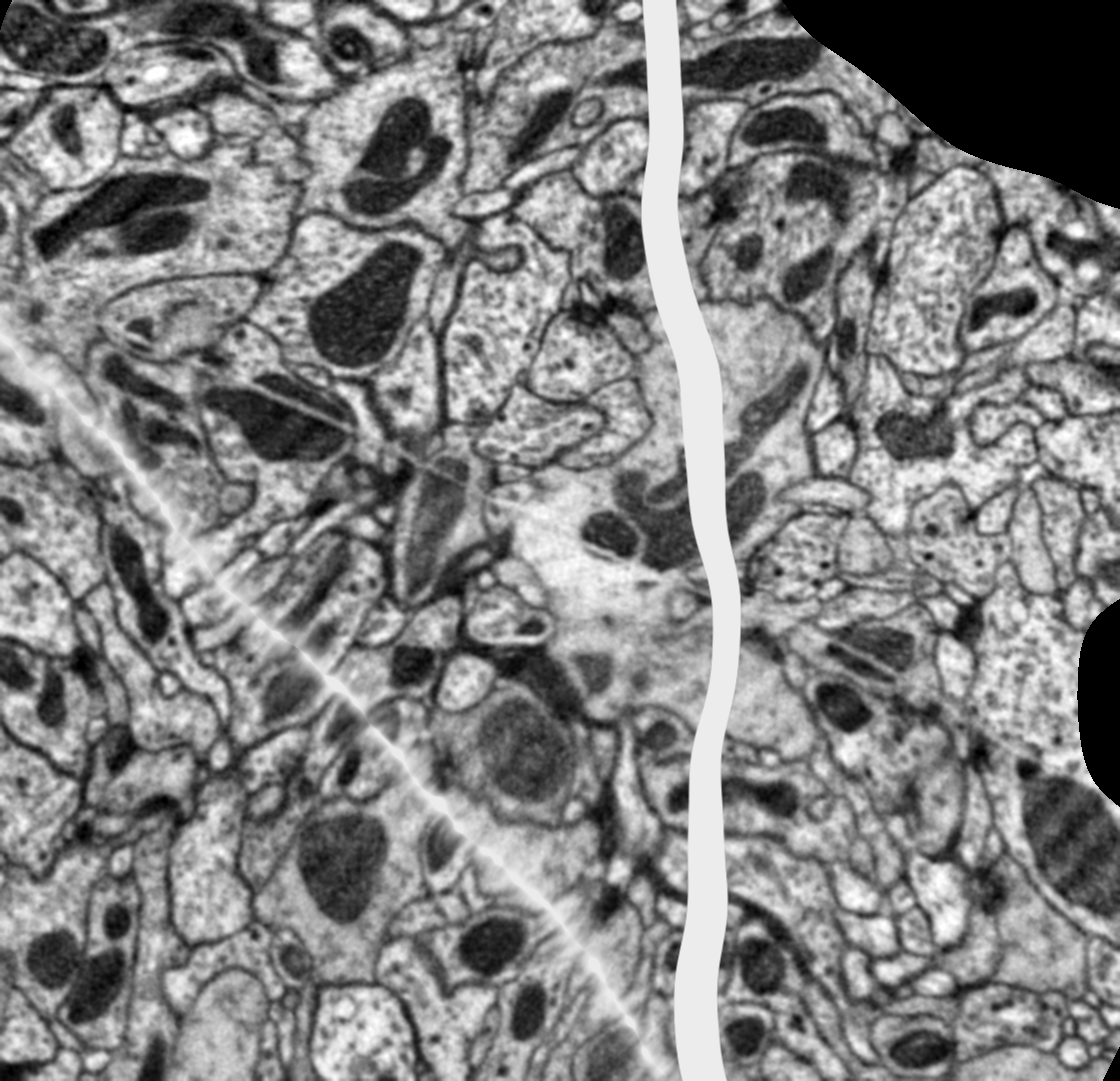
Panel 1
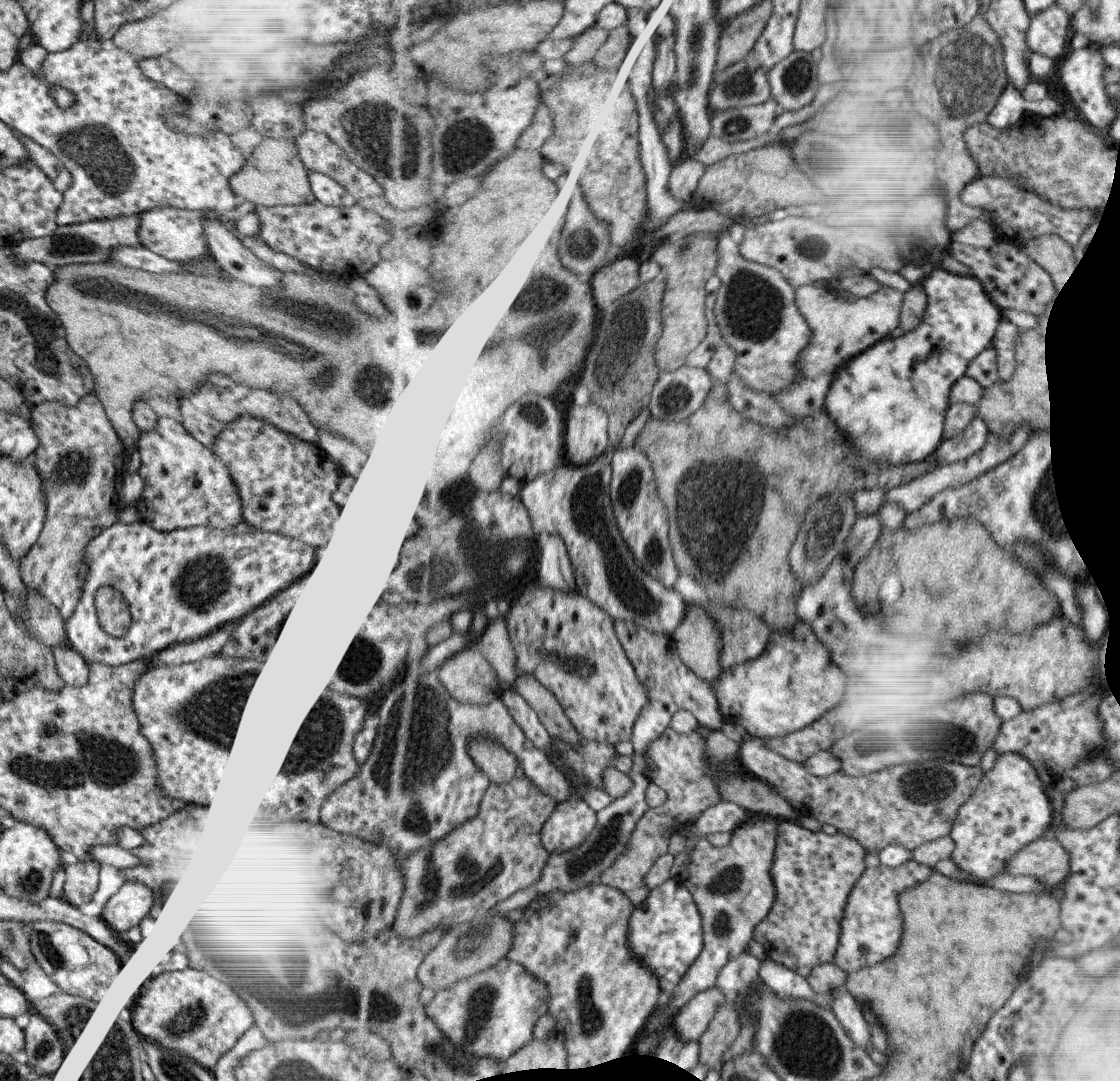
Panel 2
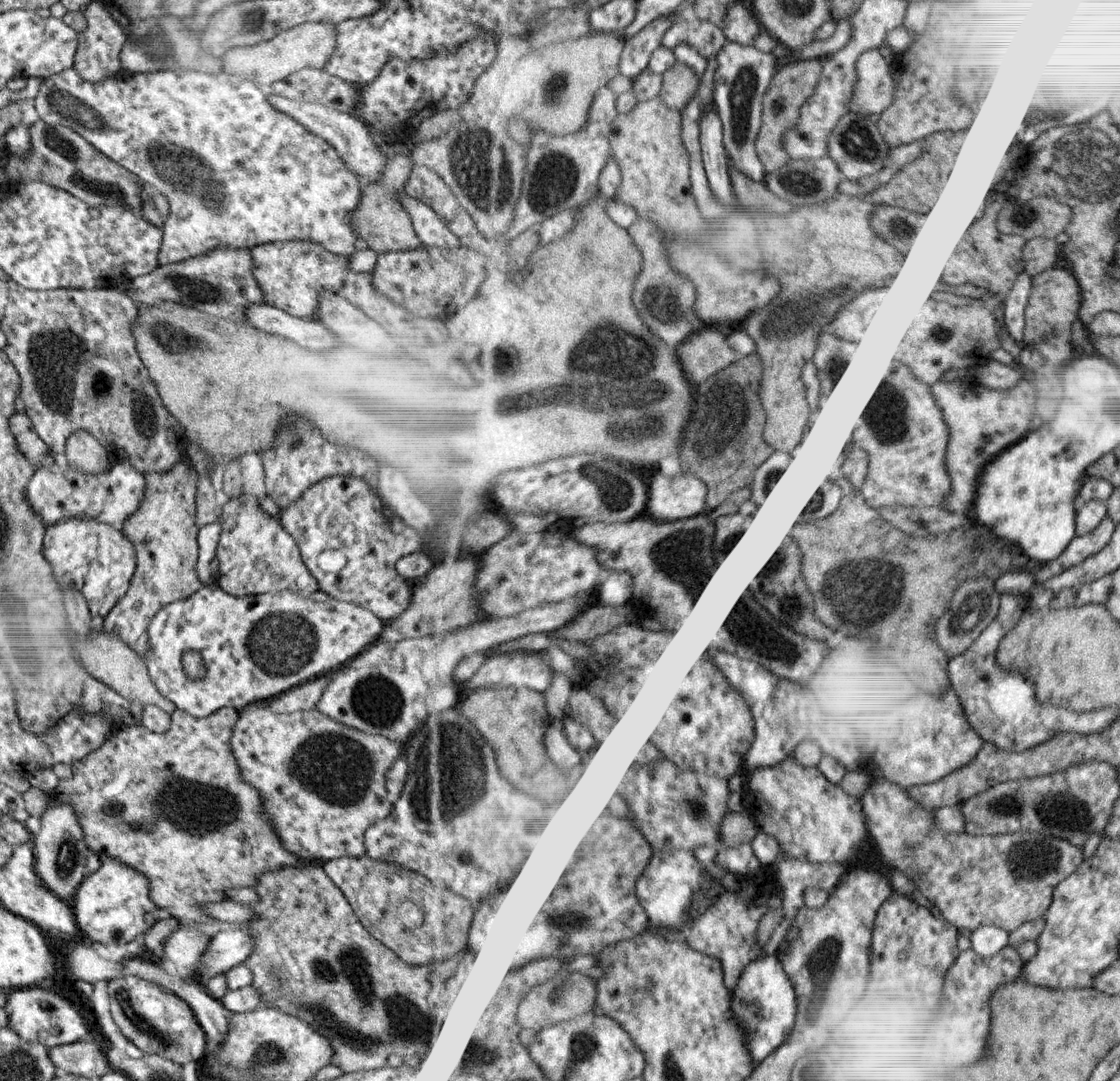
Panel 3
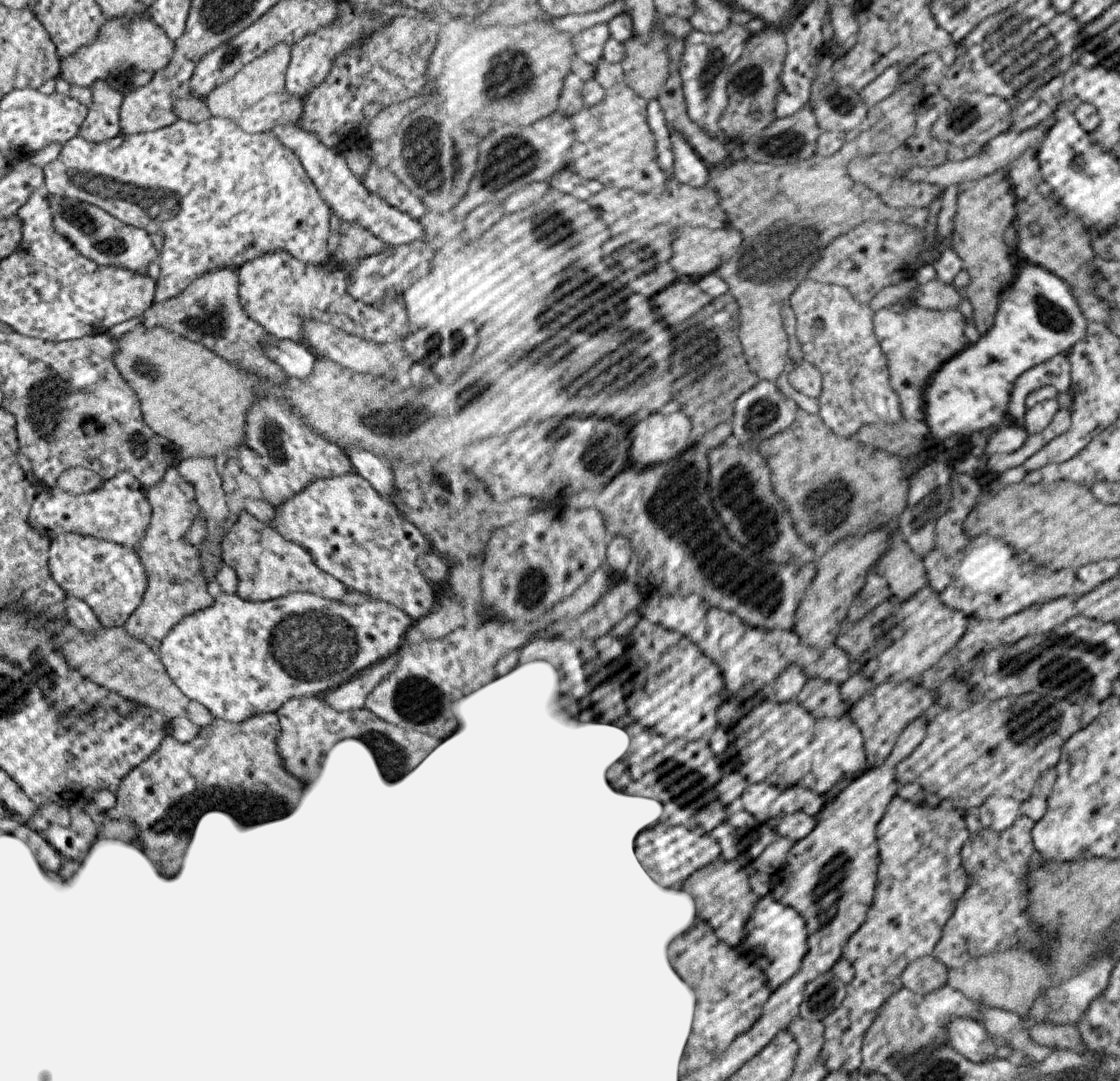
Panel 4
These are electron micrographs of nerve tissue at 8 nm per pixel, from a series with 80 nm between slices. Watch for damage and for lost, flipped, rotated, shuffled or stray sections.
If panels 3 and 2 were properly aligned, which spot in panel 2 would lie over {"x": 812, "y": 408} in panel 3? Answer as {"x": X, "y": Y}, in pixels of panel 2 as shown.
{"x": 709, "y": 321}

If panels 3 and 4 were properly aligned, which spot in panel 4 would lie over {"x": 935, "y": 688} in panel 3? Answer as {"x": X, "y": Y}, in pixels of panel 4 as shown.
{"x": 909, "y": 580}

